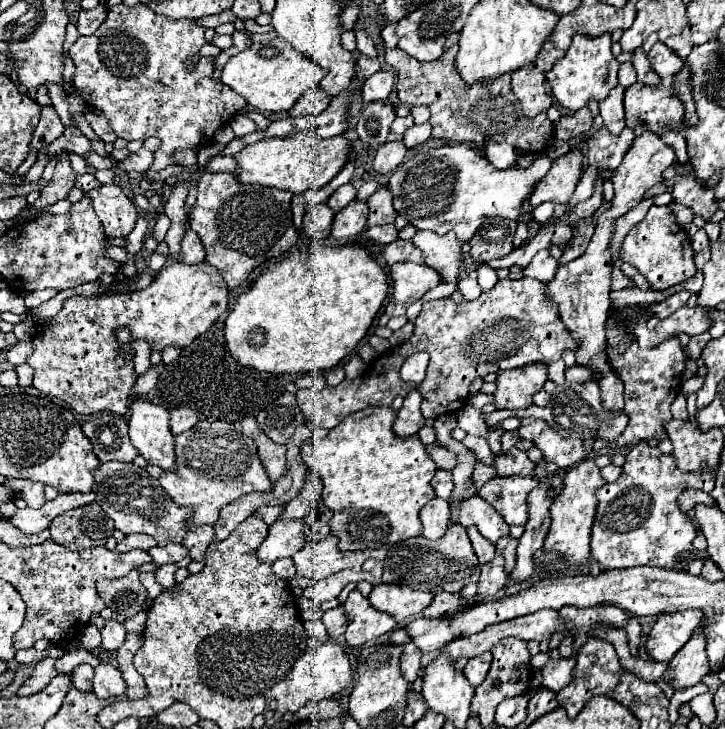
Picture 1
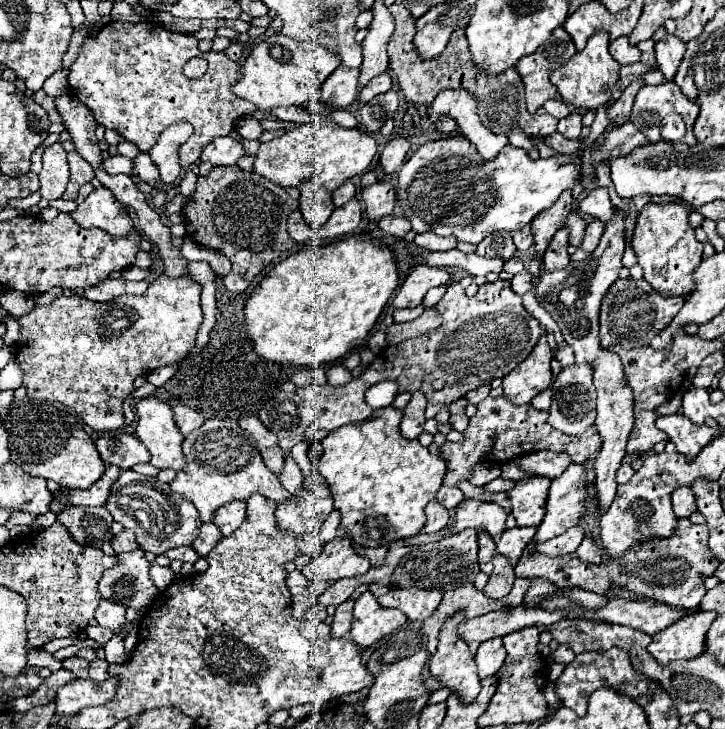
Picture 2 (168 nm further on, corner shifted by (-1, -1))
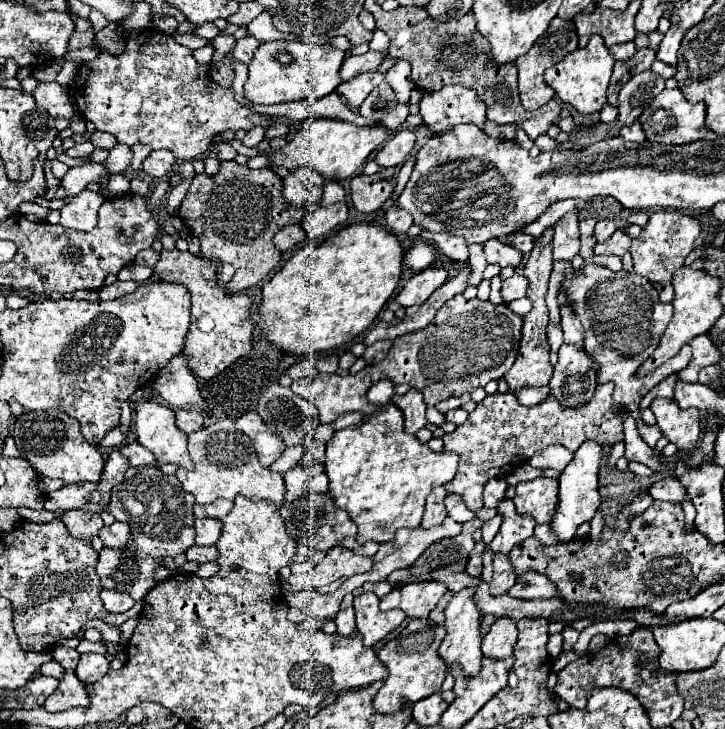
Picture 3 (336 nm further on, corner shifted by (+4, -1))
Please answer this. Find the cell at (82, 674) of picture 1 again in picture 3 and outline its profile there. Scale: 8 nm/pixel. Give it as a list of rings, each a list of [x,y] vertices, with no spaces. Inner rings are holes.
[[[57,647],[53,651],[53,659],[57,663],[61,663],[65,669],[75,669],[77,661],[79,661],[79,653],[77,649],[69,649],[69,647]]]

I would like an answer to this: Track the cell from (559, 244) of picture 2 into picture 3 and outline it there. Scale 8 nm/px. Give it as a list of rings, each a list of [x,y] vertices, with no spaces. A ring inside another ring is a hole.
[[[579,209],[565,213],[553,229],[553,259],[573,259],[579,253]]]

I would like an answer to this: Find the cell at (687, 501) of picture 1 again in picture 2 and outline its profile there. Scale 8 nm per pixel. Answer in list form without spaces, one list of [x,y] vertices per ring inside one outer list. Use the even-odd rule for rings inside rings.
[[[678,487],[672,493],[672,507],[678,517],[690,517],[696,511],[696,501],[694,493],[690,487]]]

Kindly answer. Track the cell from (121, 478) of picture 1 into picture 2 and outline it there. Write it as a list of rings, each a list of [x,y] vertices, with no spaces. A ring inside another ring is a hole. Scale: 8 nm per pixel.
[[[126,469],[120,473],[120,479],[116,479],[116,483],[112,485],[104,507],[110,511],[114,521],[118,521],[124,529],[136,533],[136,541],[144,551],[156,555],[166,553],[172,547],[192,545],[202,525],[192,501],[176,495],[166,483],[160,483],[156,477],[140,475],[134,469]]]

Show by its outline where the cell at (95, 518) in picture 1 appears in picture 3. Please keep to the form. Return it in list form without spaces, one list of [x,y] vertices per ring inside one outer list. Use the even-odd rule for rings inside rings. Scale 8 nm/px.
[[[71,509],[61,515],[61,521],[67,525],[71,535],[83,537],[83,539],[93,539],[99,529],[103,527],[103,519],[99,513],[93,511],[81,511],[81,509]]]

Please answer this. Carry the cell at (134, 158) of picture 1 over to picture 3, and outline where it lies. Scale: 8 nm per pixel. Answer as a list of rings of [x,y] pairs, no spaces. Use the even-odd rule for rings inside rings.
[[[85,163],[81,167],[71,167],[65,177],[61,179],[61,187],[65,189],[65,197],[75,197],[77,193],[81,193],[87,183],[99,183],[103,177],[107,175],[105,165],[99,163]]]

